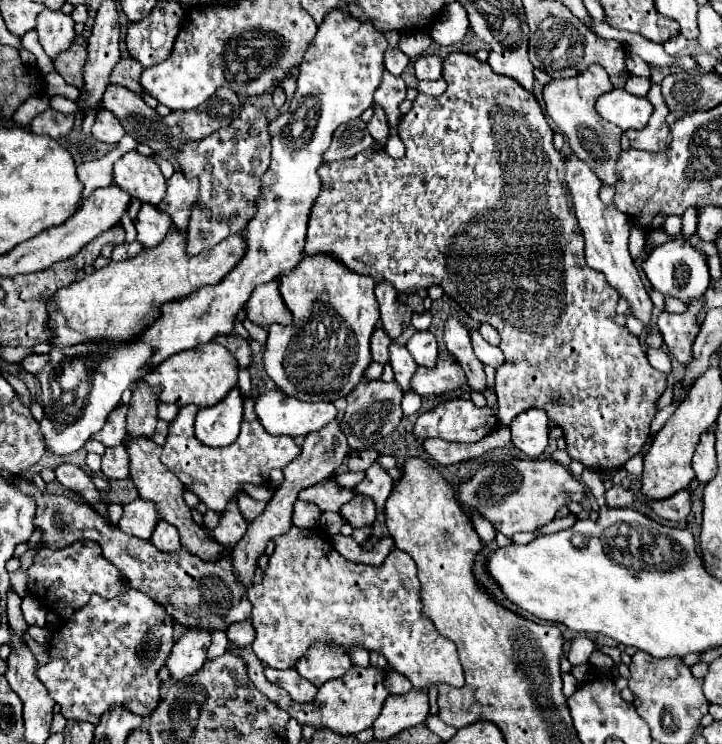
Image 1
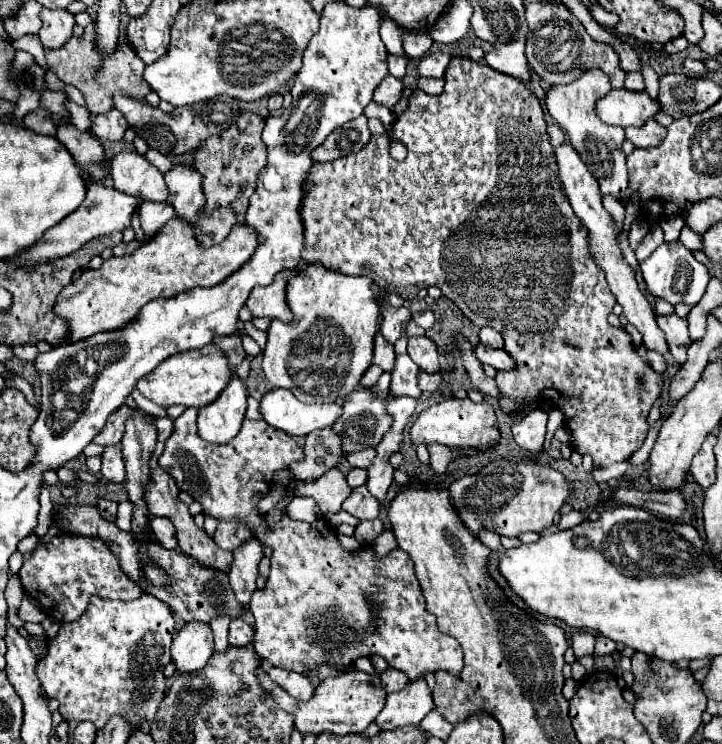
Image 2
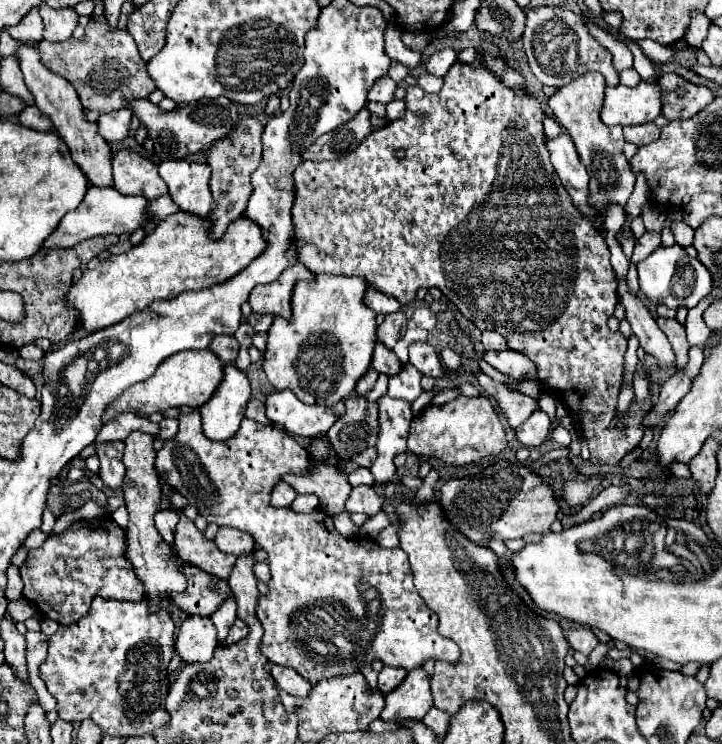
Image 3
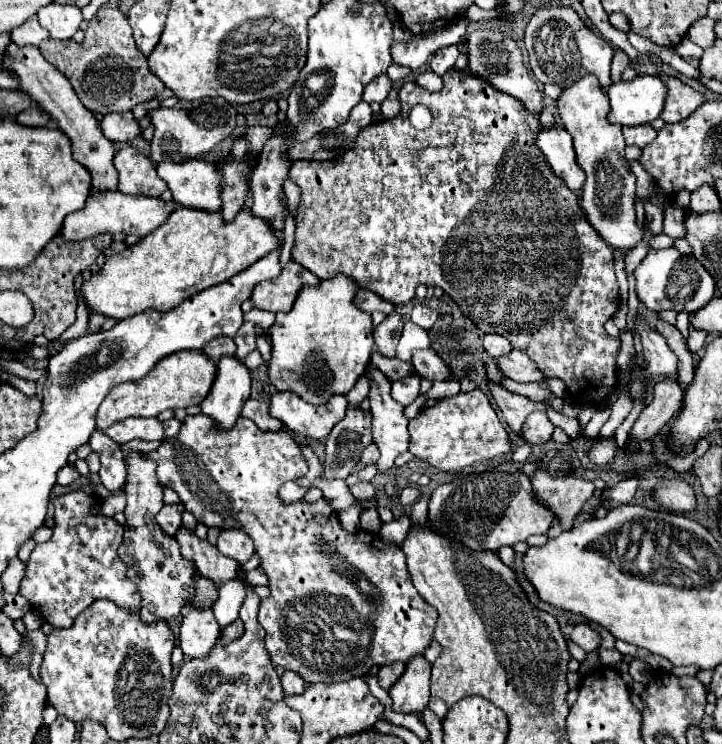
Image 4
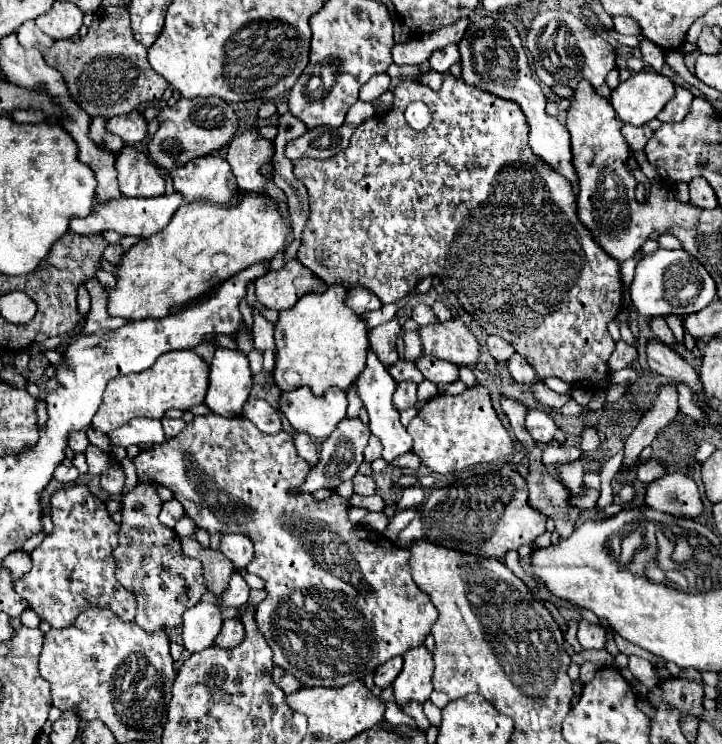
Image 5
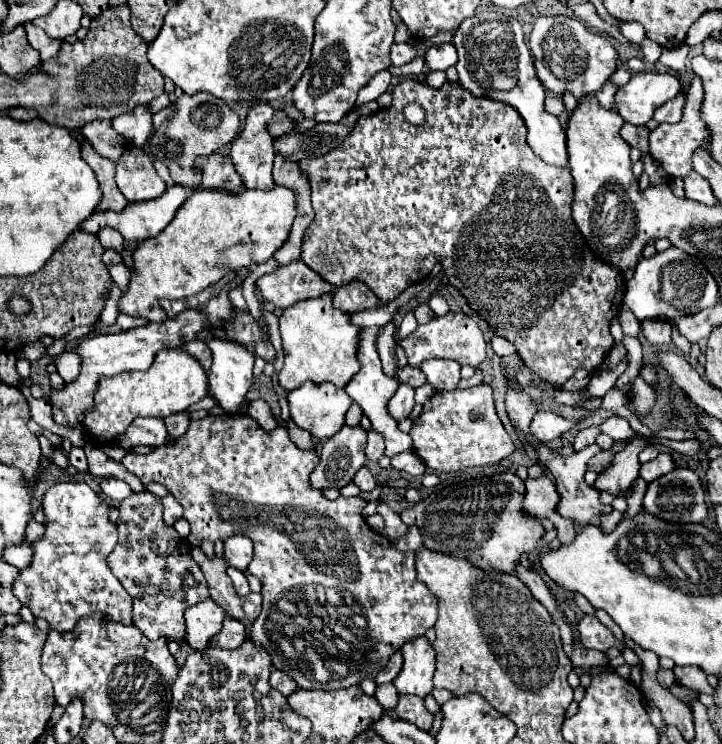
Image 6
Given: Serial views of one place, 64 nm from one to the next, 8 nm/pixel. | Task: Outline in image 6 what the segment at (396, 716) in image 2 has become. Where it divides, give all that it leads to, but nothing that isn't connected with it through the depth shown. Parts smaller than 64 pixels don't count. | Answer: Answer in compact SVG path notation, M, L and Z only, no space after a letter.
M422 636L402 646L404 666L394 680L394 686L398 694L414 694L414 696L428 696L432 692L432 676L434 676L434 664L436 654L432 650L432 644Z

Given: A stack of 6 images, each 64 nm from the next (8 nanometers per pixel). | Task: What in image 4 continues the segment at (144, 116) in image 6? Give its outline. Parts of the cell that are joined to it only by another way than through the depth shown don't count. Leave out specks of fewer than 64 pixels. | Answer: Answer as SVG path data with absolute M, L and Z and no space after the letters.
M132 112L106 114L100 122L100 128L102 128L104 136L112 142L130 142L136 136L140 136L140 126L134 120Z

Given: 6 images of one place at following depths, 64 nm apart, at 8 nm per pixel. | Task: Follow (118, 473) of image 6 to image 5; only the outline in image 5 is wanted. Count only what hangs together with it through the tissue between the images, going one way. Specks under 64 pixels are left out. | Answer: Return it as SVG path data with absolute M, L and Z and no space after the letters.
M88 446L86 450L86 460L88 460L88 472L90 474L102 474L108 466L110 466L110 458L108 454L104 454L100 448L96 446Z

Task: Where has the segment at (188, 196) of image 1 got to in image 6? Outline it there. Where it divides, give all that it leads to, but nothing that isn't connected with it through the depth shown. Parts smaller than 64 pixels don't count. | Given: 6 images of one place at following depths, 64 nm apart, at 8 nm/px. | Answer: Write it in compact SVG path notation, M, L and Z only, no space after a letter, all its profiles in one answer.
M210 154L200 156L196 160L196 168L202 172L202 180L198 188L204 190L222 190L228 194L236 194L242 190L242 180L234 170L232 160L228 154Z

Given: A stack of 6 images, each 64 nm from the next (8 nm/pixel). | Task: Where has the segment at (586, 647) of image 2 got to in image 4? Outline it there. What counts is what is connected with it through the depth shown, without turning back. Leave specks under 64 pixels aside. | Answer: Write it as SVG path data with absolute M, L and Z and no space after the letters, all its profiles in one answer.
M588 624L574 626L574 630L570 634L570 640L574 644L578 644L584 652L594 652L596 648L600 648L600 636L598 636L598 632L594 632Z

